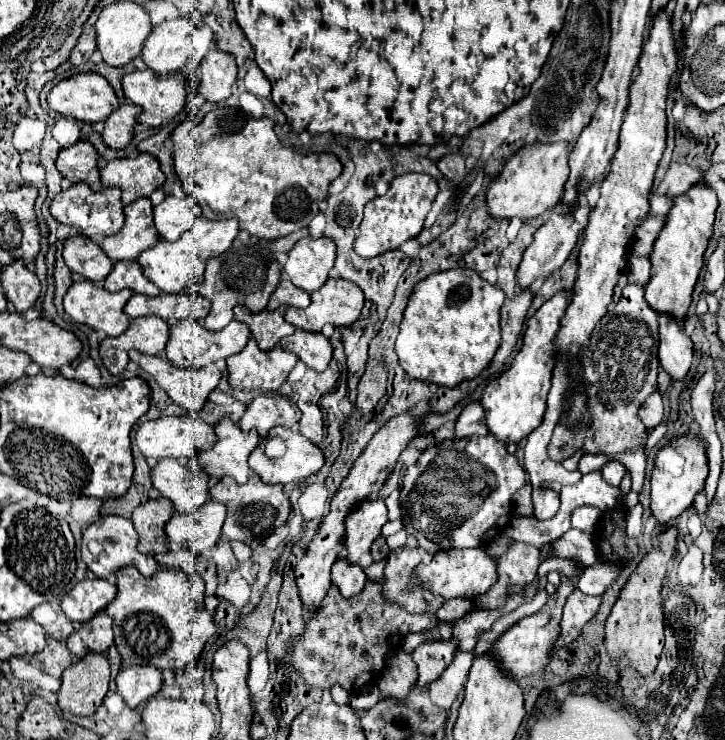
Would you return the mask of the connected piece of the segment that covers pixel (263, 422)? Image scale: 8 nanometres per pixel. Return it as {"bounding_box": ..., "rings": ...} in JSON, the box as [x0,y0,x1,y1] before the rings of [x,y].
{"bounding_box":[238,395,300,437],"rings":[[[258,395],[248,407],[242,419],[238,421],[238,427],[242,431],[256,429],[260,437],[266,437],[268,431],[276,425],[282,427],[292,427],[300,419],[300,409],[296,403],[292,403],[286,397],[268,397],[268,395]]]}

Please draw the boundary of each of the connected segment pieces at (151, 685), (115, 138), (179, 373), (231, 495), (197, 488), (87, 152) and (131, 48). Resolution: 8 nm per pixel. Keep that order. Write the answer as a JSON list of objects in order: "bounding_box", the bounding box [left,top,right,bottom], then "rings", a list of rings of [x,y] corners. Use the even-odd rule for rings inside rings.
[{"bounding_box":[116,665,162,707],"rings":[[[144,665],[122,667],[116,677],[116,687],[130,707],[138,707],[160,691],[162,673]]]},{"bounding_box":[102,105,142,149],"rings":[[[120,105],[112,115],[104,121],[102,139],[110,149],[124,149],[134,137],[136,115],[142,109],[138,105]]]},{"bounding_box":[130,351,220,411],"rings":[[[130,351],[130,359],[148,371],[174,403],[188,411],[200,411],[208,393],[216,389],[220,381],[220,371],[214,365],[202,369],[178,369],[164,357],[144,355],[138,351]]]},{"bounding_box":[210,473,290,547],"rings":[[[250,473],[248,481],[244,485],[238,485],[236,481],[232,481],[232,477],[218,479],[216,485],[210,487],[210,499],[224,503],[228,509],[222,533],[230,541],[242,541],[250,547],[260,545],[268,535],[274,533],[274,529],[282,527],[290,513],[290,501],[288,501],[288,495],[284,493],[284,487],[268,485],[268,483],[260,481],[260,475],[256,475],[256,473]]]},{"bounding_box":[152,459,210,513],"rings":[[[162,459],[152,467],[152,483],[162,497],[170,499],[176,513],[190,513],[208,501],[210,477],[182,465],[178,459]]]},{"bounding_box":[56,141,100,191],"rings":[[[78,141],[68,149],[62,149],[56,159],[56,169],[70,183],[86,183],[92,191],[100,191],[100,173],[98,173],[98,153],[88,141]]]},{"bounding_box":[94,1,152,67],"rings":[[[116,1],[116,3],[104,7],[94,27],[96,27],[98,49],[104,57],[104,61],[112,67],[122,67],[122,65],[130,63],[136,55],[140,55],[142,45],[152,29],[150,17],[144,11],[144,7],[138,3],[132,3],[132,1]]]}]

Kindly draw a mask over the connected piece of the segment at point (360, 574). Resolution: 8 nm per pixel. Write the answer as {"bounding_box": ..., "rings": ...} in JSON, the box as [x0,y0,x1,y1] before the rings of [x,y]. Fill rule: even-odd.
{"bounding_box":[332,557,366,597],"rings":[[[338,557],[332,565],[332,581],[338,585],[340,593],[344,597],[358,595],[366,583],[366,573],[360,565],[348,565],[344,557]]]}

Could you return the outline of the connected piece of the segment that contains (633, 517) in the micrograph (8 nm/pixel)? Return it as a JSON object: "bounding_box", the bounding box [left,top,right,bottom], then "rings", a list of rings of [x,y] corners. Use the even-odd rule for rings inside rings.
{"bounding_box":[626,503,642,537],"rings":[[[638,503],[636,507],[632,507],[628,511],[628,525],[626,525],[626,533],[630,537],[638,537],[638,533],[642,531],[642,505]]]}

